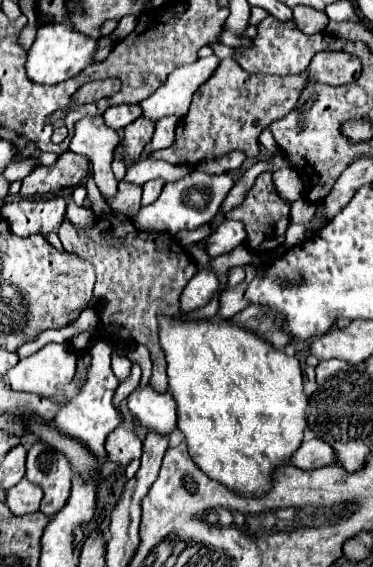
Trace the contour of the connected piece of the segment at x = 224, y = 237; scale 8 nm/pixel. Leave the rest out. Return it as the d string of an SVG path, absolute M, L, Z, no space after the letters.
M226 219L226 223L222 223L216 229L216 233L212 237L208 237L206 249L208 249L210 257L218 257L222 253L230 253L234 247L238 247L240 243L244 243L244 239L246 239L244 223Z

